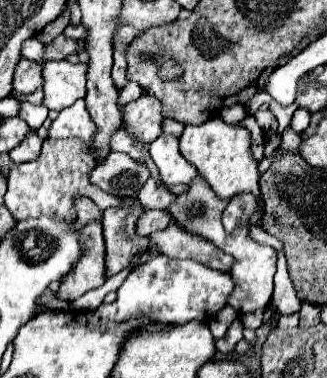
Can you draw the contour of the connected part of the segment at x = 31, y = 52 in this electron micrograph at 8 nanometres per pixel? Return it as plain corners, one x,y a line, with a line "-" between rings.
28,38
24,44
22,44
22,56
24,58
30,58
30,60
36,60
36,62
40,62
40,64
44,64
44,60
40,60
42,54
44,52
44,46
36,40
36,38

